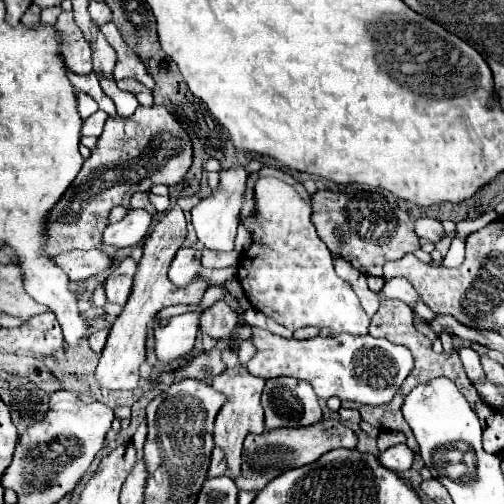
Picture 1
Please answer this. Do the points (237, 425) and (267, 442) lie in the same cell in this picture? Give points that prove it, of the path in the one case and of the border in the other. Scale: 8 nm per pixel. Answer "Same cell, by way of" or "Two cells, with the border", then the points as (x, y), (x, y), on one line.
Two cells, with the border (234, 479), (236, 479), (236, 477), (241, 473), (242, 447), (245, 438), (250, 433), (263, 433), (266, 429)

